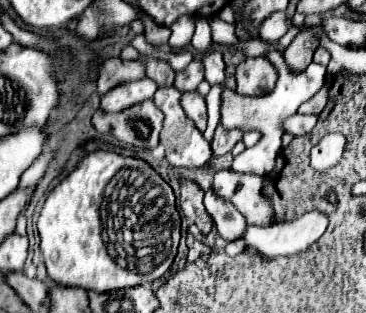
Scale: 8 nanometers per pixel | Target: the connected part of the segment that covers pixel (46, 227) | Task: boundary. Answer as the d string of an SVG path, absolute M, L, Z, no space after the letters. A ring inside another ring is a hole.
M105 149L91 151L79 159L75 169L49 193L37 221L41 237L39 247L49 279L67 287L95 289L99 293L153 283L163 277L177 255L179 227L181 217L171 185L147 161Z

